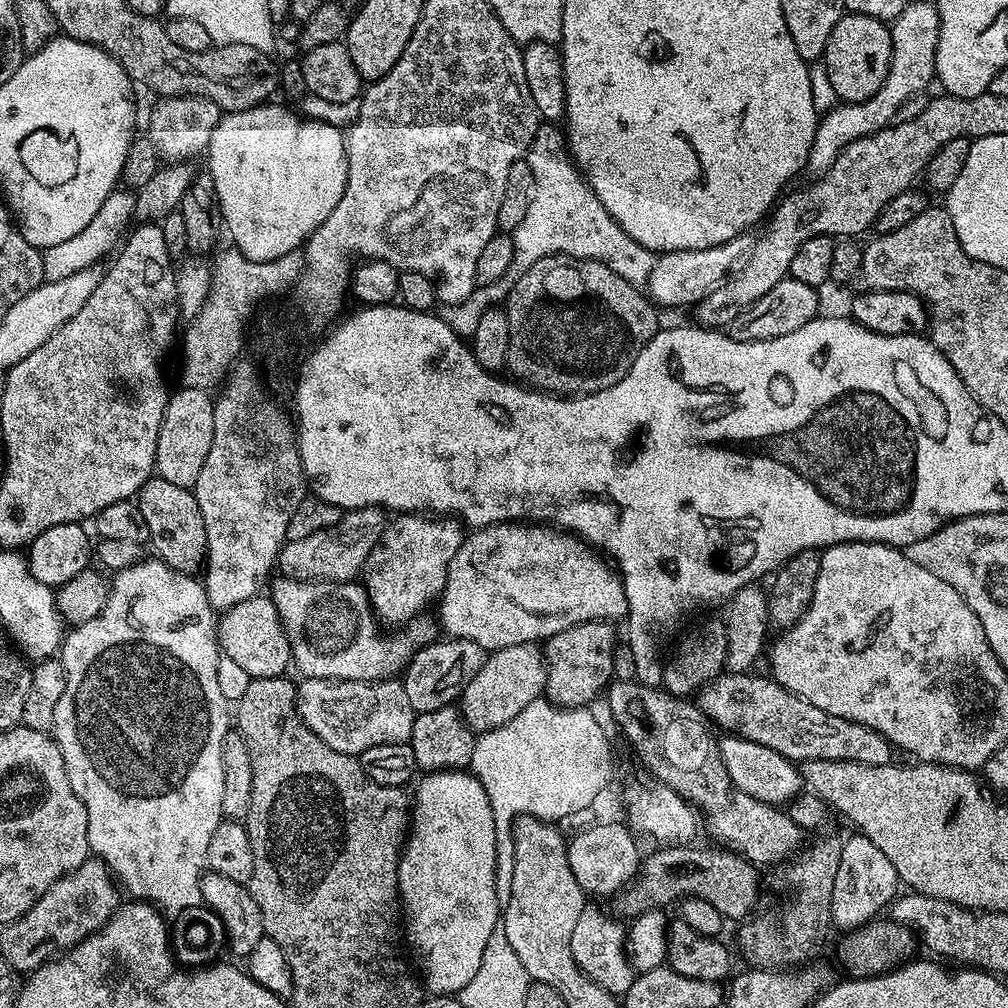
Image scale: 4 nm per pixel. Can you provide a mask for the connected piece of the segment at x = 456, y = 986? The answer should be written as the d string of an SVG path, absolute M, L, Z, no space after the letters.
M441 770L429 772L423 778L420 785L415 785L410 831L398 866L400 899L409 916L405 924L403 921L402 932L408 935L409 950L420 956L423 987L437 996L450 996L460 993L466 982L478 974L482 954L490 938L497 935L502 920L502 901L496 889L496 827L490 798L482 782L470 771Z

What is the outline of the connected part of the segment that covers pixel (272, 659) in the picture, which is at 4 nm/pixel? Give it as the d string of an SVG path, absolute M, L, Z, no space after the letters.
M261 594L228 609L218 620L218 643L225 657L246 670L251 679L285 675L292 664L292 647L271 595Z

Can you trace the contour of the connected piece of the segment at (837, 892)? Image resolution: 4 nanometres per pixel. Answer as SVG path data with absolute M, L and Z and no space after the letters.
M852 834L844 840L842 858L838 862L838 874L834 874L831 923L840 930L861 928L877 915L879 908L887 909L898 895L898 881L890 858L870 842L870 838Z

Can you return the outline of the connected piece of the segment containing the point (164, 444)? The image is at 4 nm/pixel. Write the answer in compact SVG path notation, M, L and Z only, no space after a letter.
M177 387L169 395L168 405L162 418L162 426L158 430L158 450L156 451L155 475L166 478L166 482L174 482L174 486L182 486L185 490L195 489L198 474L202 470L202 462L210 454L210 446L214 438L213 397L203 388Z

